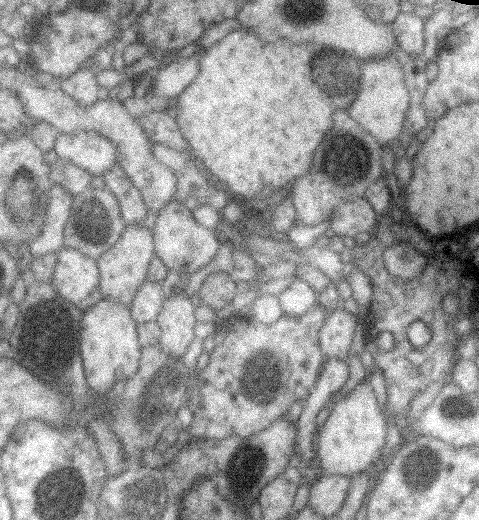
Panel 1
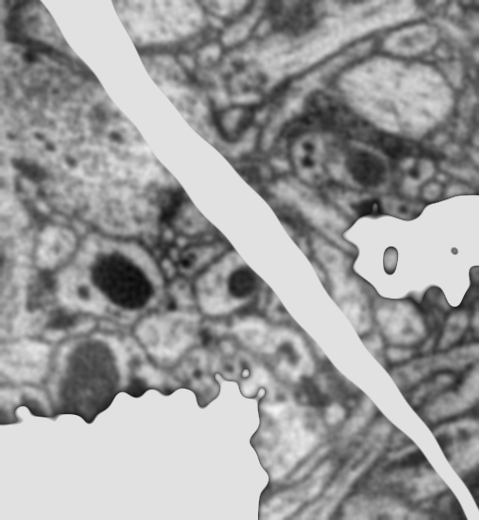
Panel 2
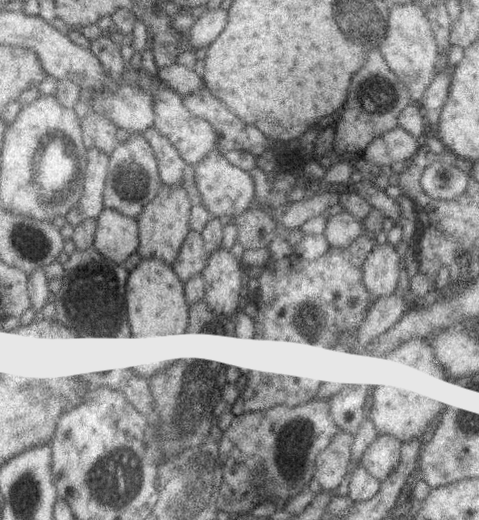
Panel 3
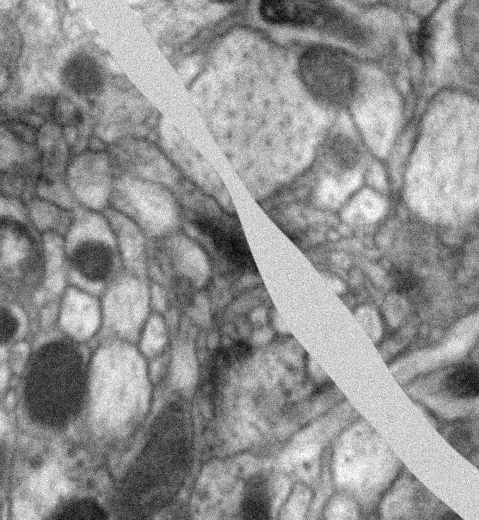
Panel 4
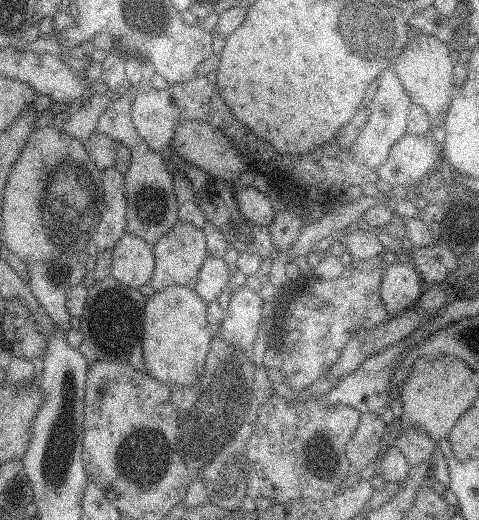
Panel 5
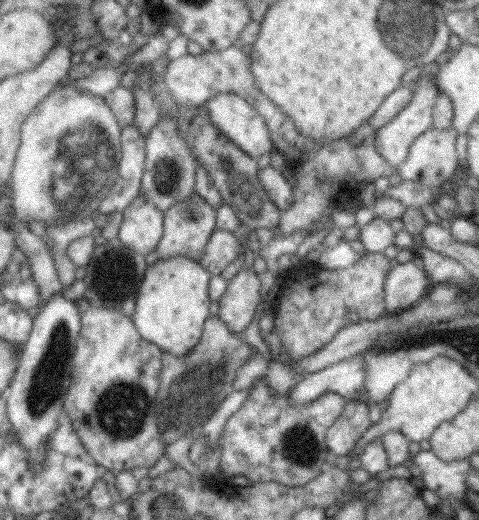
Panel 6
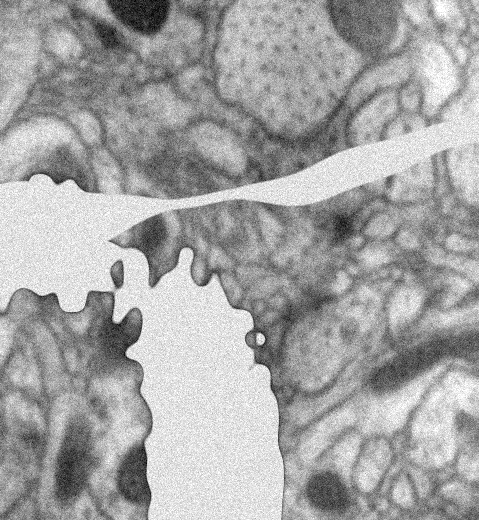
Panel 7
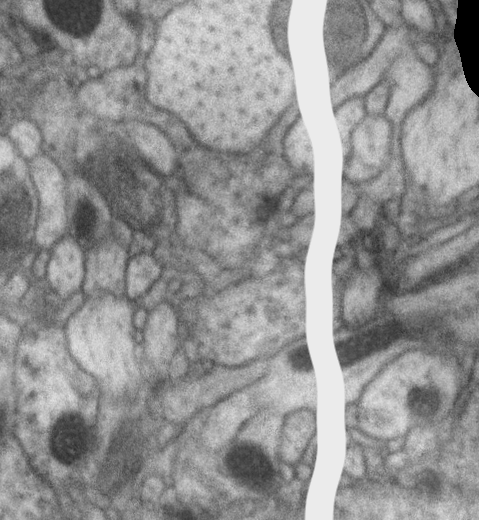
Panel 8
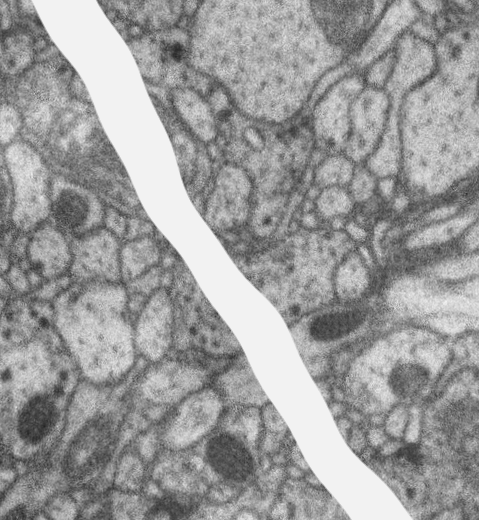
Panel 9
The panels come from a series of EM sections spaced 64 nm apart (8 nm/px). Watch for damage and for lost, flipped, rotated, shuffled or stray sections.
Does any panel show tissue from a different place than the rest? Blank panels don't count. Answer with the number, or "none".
2

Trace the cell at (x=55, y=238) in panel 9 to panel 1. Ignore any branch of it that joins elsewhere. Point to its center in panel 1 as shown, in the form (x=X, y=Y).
(x=75, y=276)

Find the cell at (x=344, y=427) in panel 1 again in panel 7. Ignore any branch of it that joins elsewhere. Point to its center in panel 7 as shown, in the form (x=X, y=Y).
(x=455, y=415)

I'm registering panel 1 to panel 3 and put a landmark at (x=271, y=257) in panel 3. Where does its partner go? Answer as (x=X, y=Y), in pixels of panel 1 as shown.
(x=227, y=317)

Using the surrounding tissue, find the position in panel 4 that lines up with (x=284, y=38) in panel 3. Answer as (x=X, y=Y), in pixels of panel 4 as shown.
(x=254, y=91)

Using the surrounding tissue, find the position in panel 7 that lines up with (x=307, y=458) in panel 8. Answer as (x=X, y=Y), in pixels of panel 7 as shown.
(x=384, y=490)

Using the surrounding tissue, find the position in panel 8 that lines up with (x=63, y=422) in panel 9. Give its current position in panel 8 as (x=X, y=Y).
(x=92, y=441)

